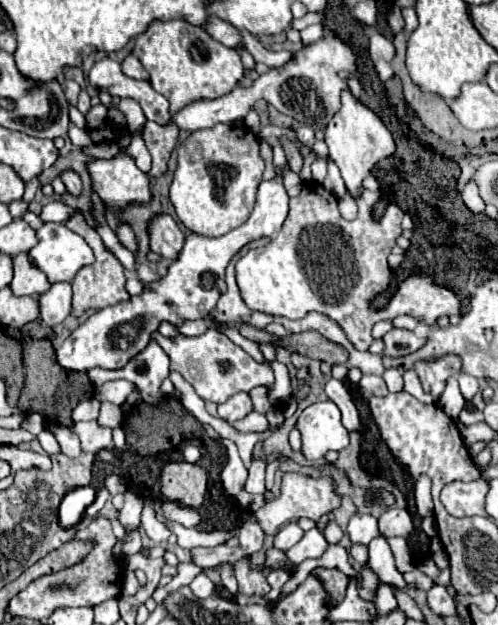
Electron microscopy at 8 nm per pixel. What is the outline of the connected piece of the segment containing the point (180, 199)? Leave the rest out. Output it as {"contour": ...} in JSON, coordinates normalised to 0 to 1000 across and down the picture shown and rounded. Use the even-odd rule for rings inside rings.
{"contour":[[[438,197],[426,206],[390,210],[357,235],[357,267],[349,277],[349,290],[341,296],[341,322],[353,334],[357,350],[369,357],[378,370],[406,379],[442,379],[498,350],[510,331],[510,312],[526,286],[526,277],[530,277],[530,258],[518,248],[518,219],[494,203],[486,206],[474,200]]]}

